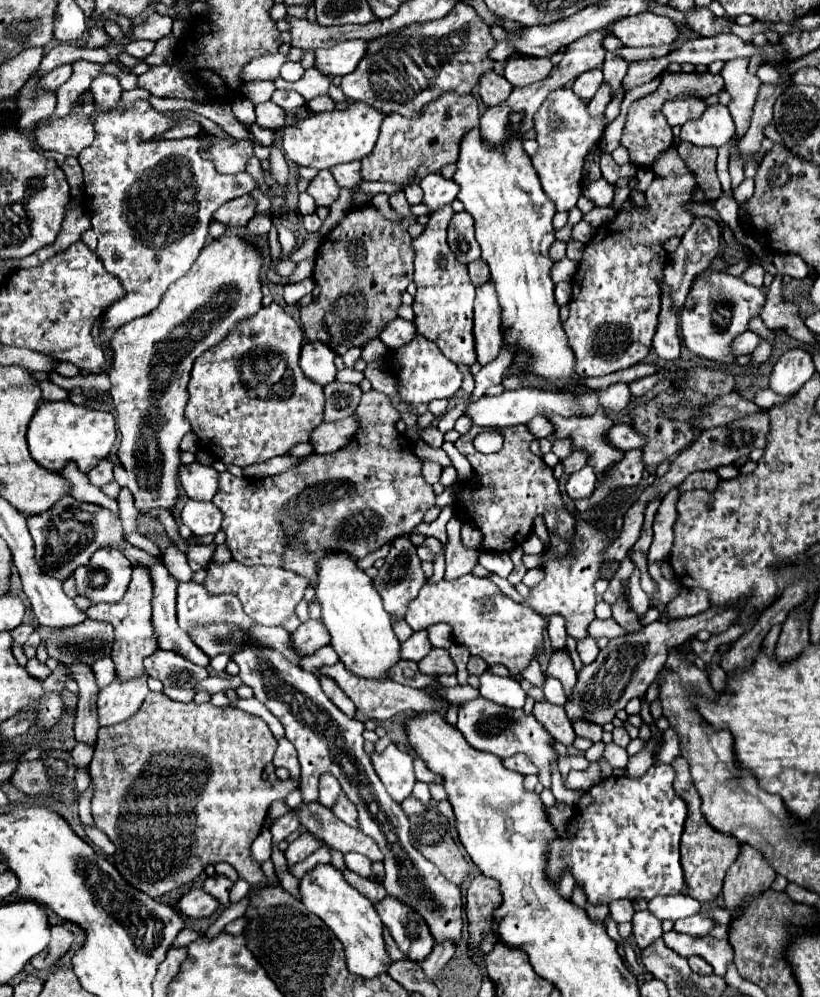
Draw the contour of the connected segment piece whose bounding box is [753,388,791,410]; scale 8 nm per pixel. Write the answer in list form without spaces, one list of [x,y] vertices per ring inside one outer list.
[[[761,390],[755,398],[753,398],[753,402],[755,402],[755,406],[759,406],[761,410],[769,410],[771,406],[779,406],[779,404],[783,404],[783,402],[787,402],[787,400],[791,400],[791,398],[779,398],[779,394],[775,394],[773,390]]]

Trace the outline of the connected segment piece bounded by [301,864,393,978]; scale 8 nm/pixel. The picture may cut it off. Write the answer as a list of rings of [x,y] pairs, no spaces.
[[[319,864],[311,872],[307,872],[301,878],[301,894],[303,904],[317,914],[341,940],[347,970],[351,974],[357,974],[361,978],[375,978],[387,972],[391,966],[391,958],[385,950],[385,938],[383,938],[383,922],[373,908],[373,904],[355,888],[351,888],[343,874],[331,866],[331,864]]]

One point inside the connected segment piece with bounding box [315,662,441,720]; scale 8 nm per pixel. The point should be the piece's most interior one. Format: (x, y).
(377, 700)

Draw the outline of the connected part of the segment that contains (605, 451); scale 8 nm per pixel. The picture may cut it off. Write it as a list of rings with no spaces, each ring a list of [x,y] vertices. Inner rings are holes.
[[[599,410],[599,414],[593,414],[591,418],[549,418],[555,432],[553,436],[557,440],[571,440],[573,452],[585,452],[587,464],[595,470],[597,484],[601,482],[601,476],[623,460],[621,450],[615,446],[609,446],[607,432],[613,426],[613,420]]]

